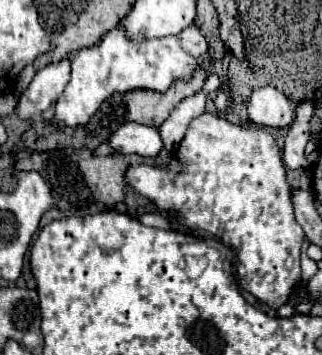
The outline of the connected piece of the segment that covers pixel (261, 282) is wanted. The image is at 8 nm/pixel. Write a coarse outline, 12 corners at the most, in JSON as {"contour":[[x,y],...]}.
{"contour":[[204,112],[126,182],[236,254],[276,310],[302,282],[278,144]]}

